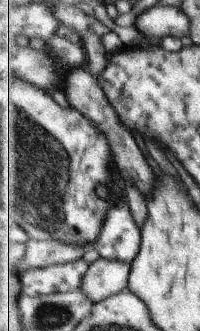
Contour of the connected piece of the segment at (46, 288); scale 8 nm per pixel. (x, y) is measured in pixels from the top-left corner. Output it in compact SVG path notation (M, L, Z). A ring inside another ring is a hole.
M81 259L66 265L53 265L30 270L22 274L23 294L42 297L79 290L90 271L90 266Z

